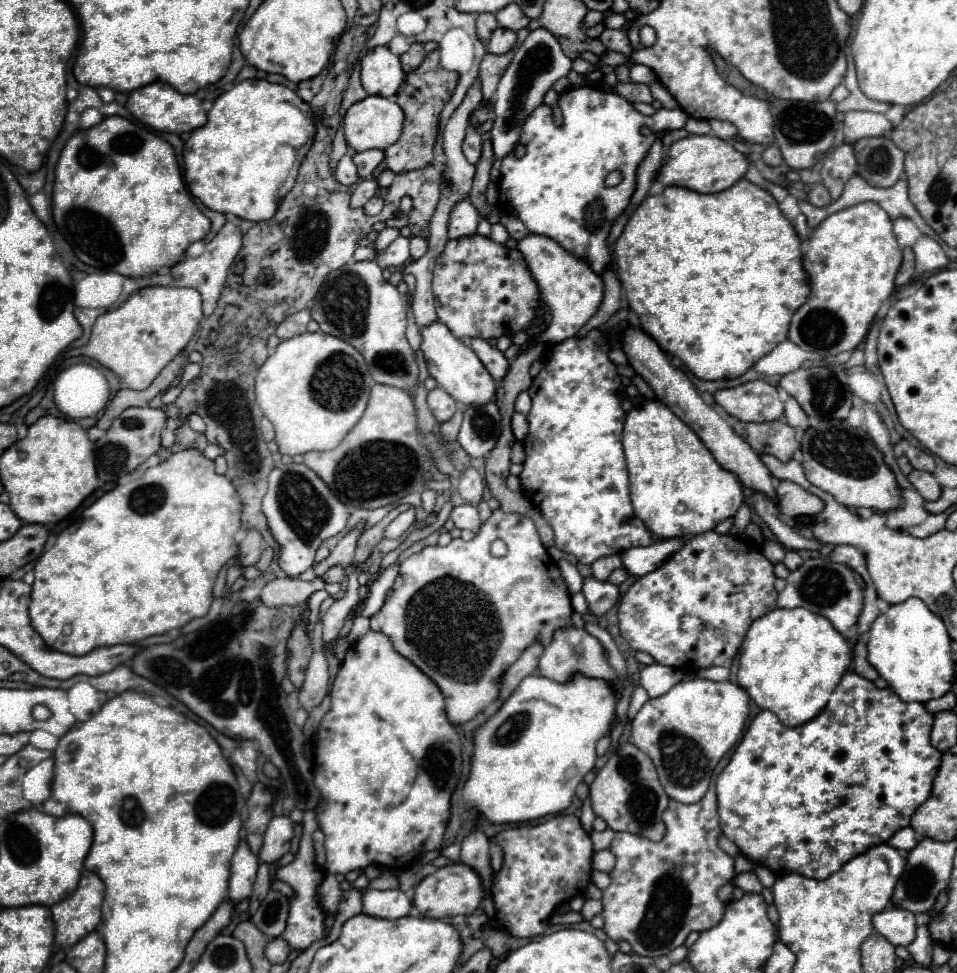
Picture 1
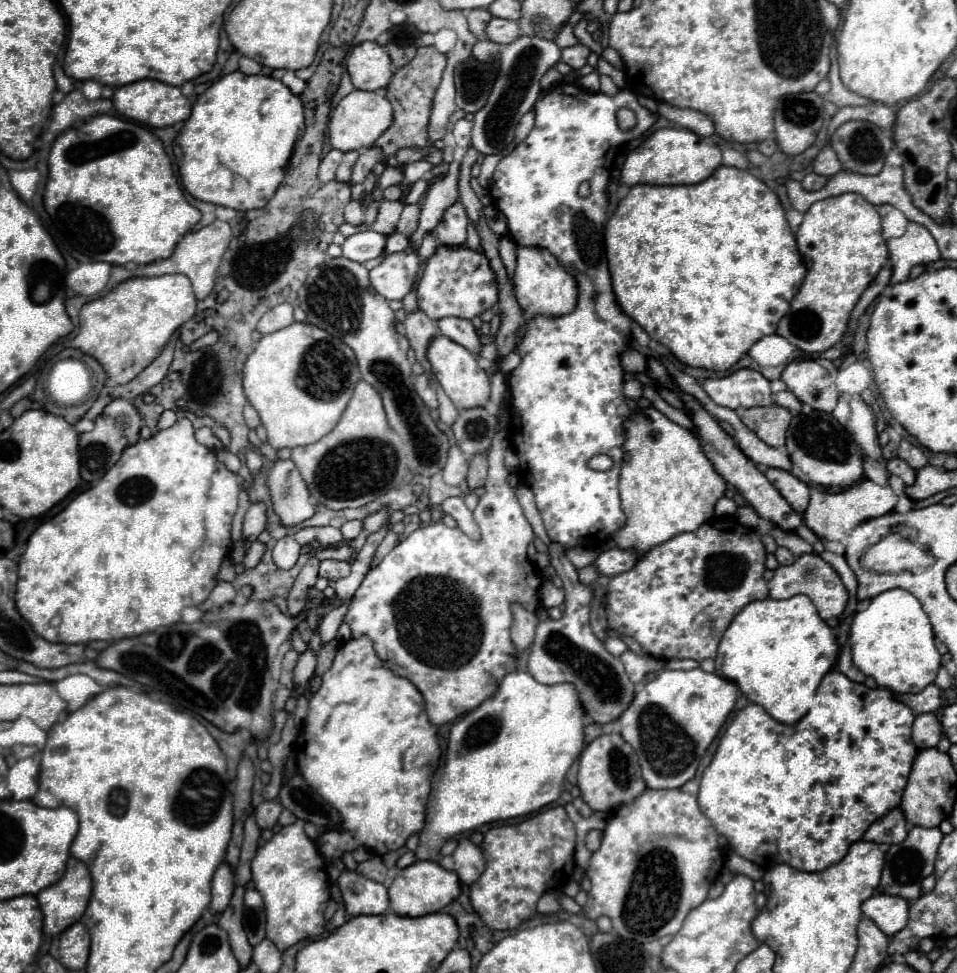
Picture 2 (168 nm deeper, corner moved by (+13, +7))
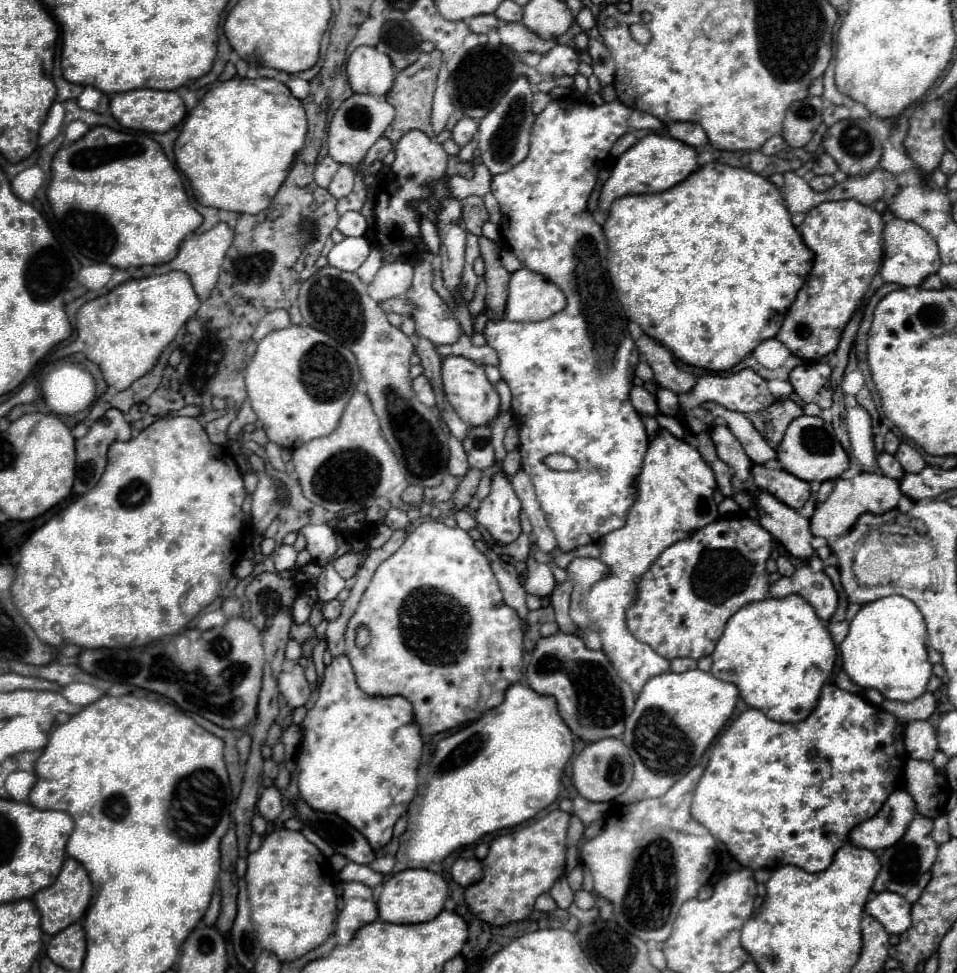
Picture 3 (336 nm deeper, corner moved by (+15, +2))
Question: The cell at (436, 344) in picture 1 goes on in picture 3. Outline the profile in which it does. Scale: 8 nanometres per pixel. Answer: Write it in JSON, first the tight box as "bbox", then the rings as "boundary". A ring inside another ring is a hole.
{"bbox":[442,356,500,426],"boundary":[[[462,356],[444,358],[442,360],[442,382],[444,382],[444,392],[446,392],[448,402],[460,414],[460,418],[464,418],[464,422],[468,422],[470,426],[486,426],[498,416],[500,396],[494,390],[494,386],[488,382],[482,366]]]}

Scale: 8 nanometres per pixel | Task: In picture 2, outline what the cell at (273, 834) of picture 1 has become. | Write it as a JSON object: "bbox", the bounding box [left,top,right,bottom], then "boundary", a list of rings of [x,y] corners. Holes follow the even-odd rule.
{"bbox":[254,801,282,829],"boundary":[[[264,801],[254,809],[254,817],[260,829],[272,829],[278,823],[278,815],[282,811],[280,803],[274,801]]]}

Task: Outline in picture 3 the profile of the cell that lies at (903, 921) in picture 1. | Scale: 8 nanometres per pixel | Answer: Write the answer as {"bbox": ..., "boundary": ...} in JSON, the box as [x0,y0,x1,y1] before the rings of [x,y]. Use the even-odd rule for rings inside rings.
{"bbox":[866,892,910,934],"boundary":[[[880,892],[876,898],[868,900],[866,914],[874,916],[888,934],[902,934],[910,928],[910,904],[904,900],[904,896],[896,892]]]}

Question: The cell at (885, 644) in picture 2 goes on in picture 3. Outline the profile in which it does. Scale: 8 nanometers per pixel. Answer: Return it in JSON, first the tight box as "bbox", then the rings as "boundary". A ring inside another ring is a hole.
{"bbox":[840,596,932,702],"boundary":[[[886,596],[864,604],[850,622],[848,636],[840,644],[842,670],[860,688],[874,688],[888,700],[910,702],[926,692],[932,664],[926,650],[926,624],[914,602],[904,596]]]}

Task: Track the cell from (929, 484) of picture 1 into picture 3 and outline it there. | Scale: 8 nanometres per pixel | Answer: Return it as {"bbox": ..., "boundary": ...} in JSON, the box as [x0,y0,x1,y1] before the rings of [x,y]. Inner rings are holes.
{"bbox":[878,452,904,480],"boundary":[[[888,452],[878,454],[878,466],[880,466],[880,472],[882,472],[884,476],[888,476],[888,478],[902,480],[902,476],[904,476],[902,466],[900,466],[900,464],[896,462],[896,458],[894,458],[892,454],[888,454]]]}

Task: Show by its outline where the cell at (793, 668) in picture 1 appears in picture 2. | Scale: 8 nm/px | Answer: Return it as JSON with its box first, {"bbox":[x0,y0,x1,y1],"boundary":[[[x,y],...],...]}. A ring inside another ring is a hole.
{"bbox":[715,595,838,725],"boundary":[[[798,595],[784,601],[764,599],[746,605],[746,609],[742,609],[734,617],[730,629],[726,629],[715,658],[717,674],[734,681],[752,703],[764,707],[770,713],[770,717],[788,725],[796,723],[800,717],[804,717],[810,711],[814,693],[822,677],[830,669],[834,669],[836,661],[838,661],[836,637],[832,629],[826,625],[826,621],[818,617],[814,603],[806,595]]]}

